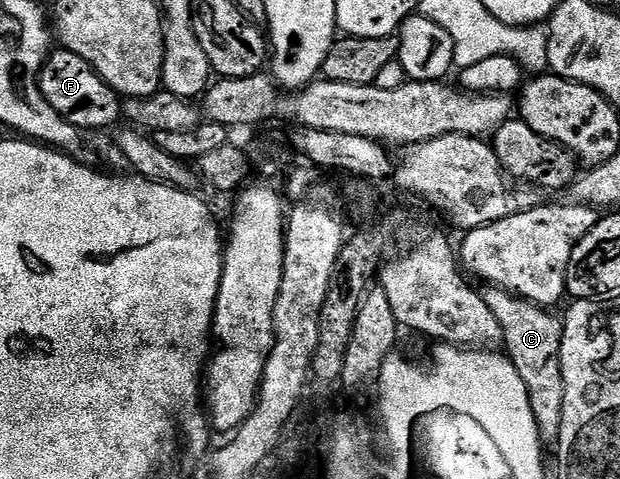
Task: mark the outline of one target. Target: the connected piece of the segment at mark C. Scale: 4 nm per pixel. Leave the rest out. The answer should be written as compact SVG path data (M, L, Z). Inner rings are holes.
M487 287L481 293L488 310L500 324L505 355L516 366L516 374L524 382L528 392L532 414L539 437L543 441L557 441L560 434L560 418L564 406L564 380L560 374L560 342L562 341L562 320L549 316L547 309L531 300L513 296L502 288Z

